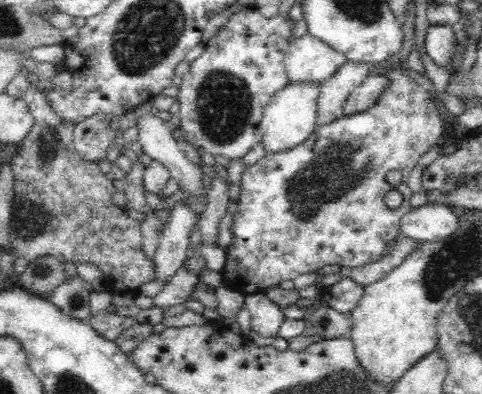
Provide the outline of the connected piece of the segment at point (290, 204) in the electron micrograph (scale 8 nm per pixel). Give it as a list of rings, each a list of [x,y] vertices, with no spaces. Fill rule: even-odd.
[[[400,54],[398,60],[392,60],[388,64],[388,68],[384,68],[384,72],[379,75],[380,79],[384,79],[380,85],[374,100],[370,103],[368,108],[355,112],[353,115],[342,115],[331,120],[328,124],[320,126],[318,130],[310,133],[302,142],[298,142],[294,146],[287,149],[270,151],[268,150],[263,158],[260,158],[255,164],[246,166],[243,170],[240,180],[240,196],[238,196],[238,206],[234,216],[228,216],[232,219],[230,222],[230,232],[232,238],[228,242],[228,248],[222,249],[224,251],[224,266],[220,268],[220,276],[222,276],[222,285],[228,290],[244,293],[245,295],[254,294],[256,292],[264,292],[268,288],[277,286],[283,280],[292,280],[296,276],[314,272],[319,270],[326,264],[341,264],[341,266],[364,266],[371,262],[379,261],[388,251],[388,246],[395,239],[397,233],[398,219],[408,208],[410,208],[410,197],[412,191],[406,185],[411,170],[417,163],[421,154],[426,152],[426,149],[439,138],[442,133],[443,121],[438,115],[438,111],[432,101],[432,98],[426,89],[420,85],[420,82],[412,76],[412,70],[408,67],[406,54]],[[389,170],[399,170],[402,173],[402,181],[396,185],[390,185],[386,181],[386,173]],[[396,190],[402,194],[402,204],[396,208],[386,206],[384,202],[384,194]]]

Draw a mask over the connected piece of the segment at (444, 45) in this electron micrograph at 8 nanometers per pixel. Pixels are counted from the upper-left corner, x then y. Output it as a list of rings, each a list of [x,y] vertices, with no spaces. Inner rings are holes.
[[[429,23],[422,34],[422,50],[424,54],[438,66],[448,60],[450,45],[457,41],[451,38],[452,27],[446,23]]]

